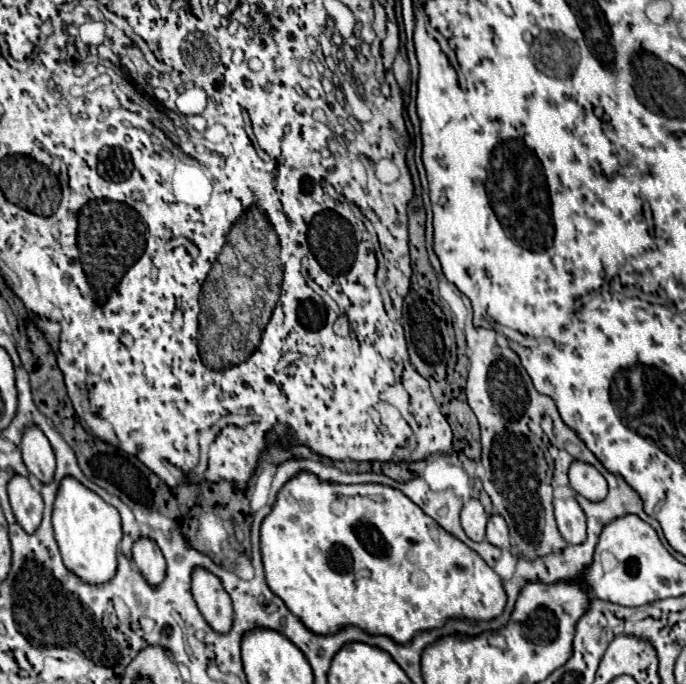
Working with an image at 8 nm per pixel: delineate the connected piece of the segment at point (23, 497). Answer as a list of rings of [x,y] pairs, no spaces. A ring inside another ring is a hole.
[[[14,473],[8,481],[8,497],[10,497],[12,511],[16,515],[16,521],[24,527],[24,531],[34,533],[40,525],[42,509],[44,509],[40,491],[36,491],[30,485],[28,477]]]

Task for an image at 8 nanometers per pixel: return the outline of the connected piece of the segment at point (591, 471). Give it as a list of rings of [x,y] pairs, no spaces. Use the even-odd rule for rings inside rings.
[[[572,461],[568,475],[570,475],[570,485],[576,493],[580,493],[592,501],[600,501],[606,497],[606,493],[608,493],[606,479],[590,463]]]

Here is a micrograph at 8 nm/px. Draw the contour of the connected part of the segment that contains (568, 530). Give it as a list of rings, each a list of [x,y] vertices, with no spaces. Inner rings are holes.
[[[574,495],[568,499],[554,499],[554,517],[568,543],[582,543],[586,539],[586,515]]]

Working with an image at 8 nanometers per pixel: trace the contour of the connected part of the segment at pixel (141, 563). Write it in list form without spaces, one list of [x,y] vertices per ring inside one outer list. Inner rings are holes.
[[[150,537],[136,539],[136,543],[132,547],[132,557],[150,585],[158,585],[164,581],[166,561],[164,561],[160,547]]]

